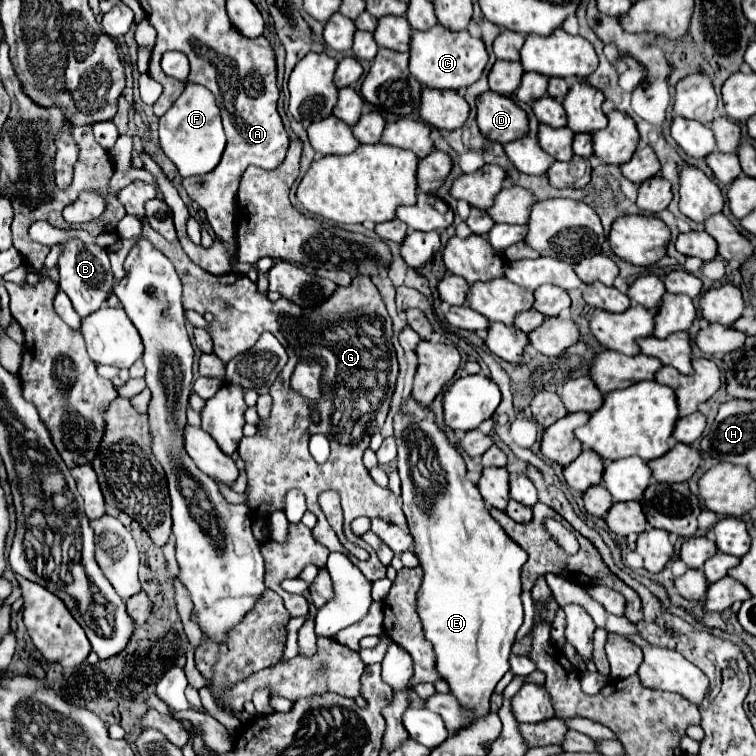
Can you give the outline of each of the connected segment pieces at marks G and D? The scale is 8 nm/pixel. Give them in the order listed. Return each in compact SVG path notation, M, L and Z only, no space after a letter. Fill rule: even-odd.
M148 221L142 223L142 237L174 263L184 285L184 307L201 315L206 312L216 315L210 323L210 335L214 339L214 353L224 363L240 351L250 349L264 331L270 331L284 345L290 357L276 383L270 386L269 394L274 401L270 415L260 419L256 423L258 433L242 439L238 447L248 475L246 505L250 511L268 521L274 511L284 509L286 489L300 489L306 497L308 511L318 517L318 525L314 527L316 541L326 545L330 551L344 553L364 573L364 577L368 577L368 581L386 577L386 567L378 561L374 551L370 551L368 560L361 561L342 547L318 505L318 495L326 489L334 489L342 499L346 537L360 547L366 543L350 529L356 517L382 517L384 521L394 521L406 529L402 499L390 489L378 487L362 463L362 453L368 449L370 437L380 431L386 421L398 379L398 361L392 345L392 319L372 279L368 275L356 275L348 287L336 287L334 295L310 309L298 307L284 297L272 303L268 295L260 293L256 283L242 273L226 273L220 277L206 273L192 263L188 255L184 255L178 241L166 241L150 227ZM300 359L316 359L322 365L320 403L316 405L318 419L314 419L312 407L308 407L308 403L300 399L300 393L292 391L290 385L292 371ZM316 433L326 435L330 441L330 457L324 465L318 465L308 451L308 441Z
M486 91L476 99L478 127L484 137L496 143L508 143L528 133L528 117L510 97Z

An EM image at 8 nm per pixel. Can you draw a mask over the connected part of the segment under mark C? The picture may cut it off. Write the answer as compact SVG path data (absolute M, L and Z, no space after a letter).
M436 25L428 31L414 31L410 41L410 73L420 81L422 87L434 89L462 89L480 79L488 63L488 53L482 39L474 39L468 31L448 31Z

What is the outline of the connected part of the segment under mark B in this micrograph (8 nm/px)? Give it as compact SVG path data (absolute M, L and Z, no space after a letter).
M70 237L60 245L62 245L62 253L58 259L60 289L70 297L78 315L86 317L102 307L102 303L108 297L108 291L114 285L114 277L110 271L110 261L108 261L106 249L102 249L94 243L82 243L78 237Z

